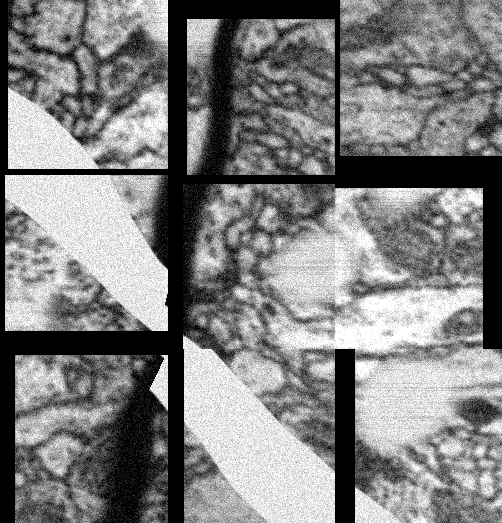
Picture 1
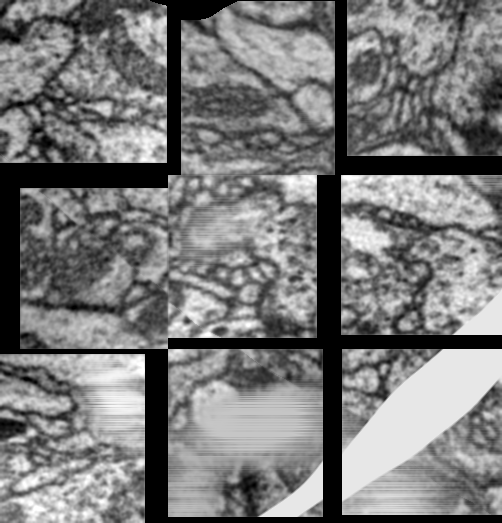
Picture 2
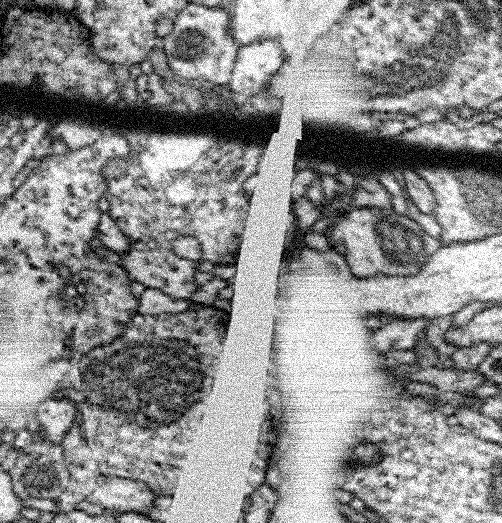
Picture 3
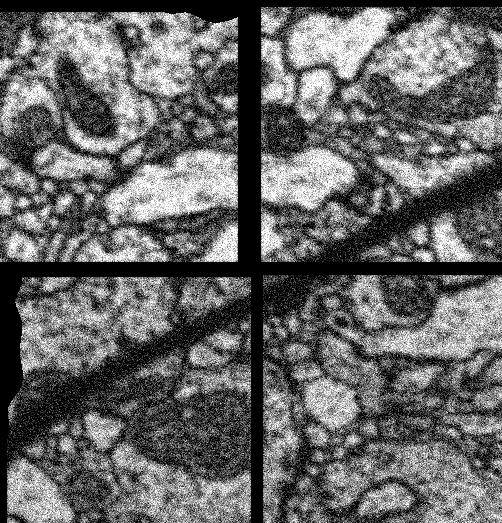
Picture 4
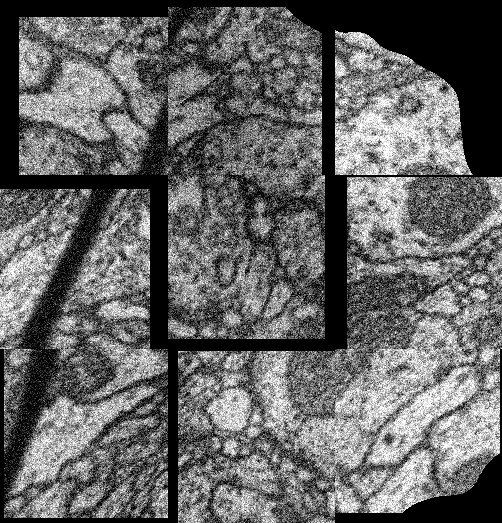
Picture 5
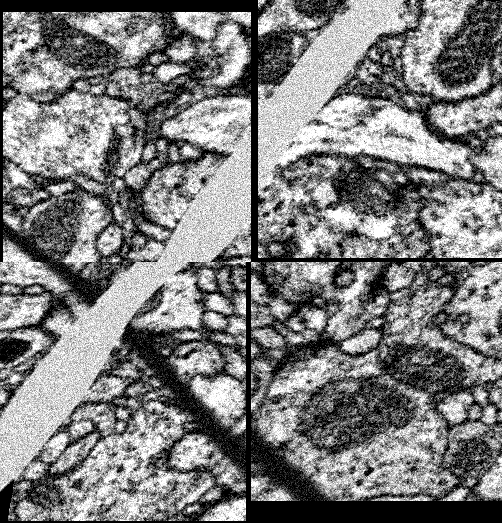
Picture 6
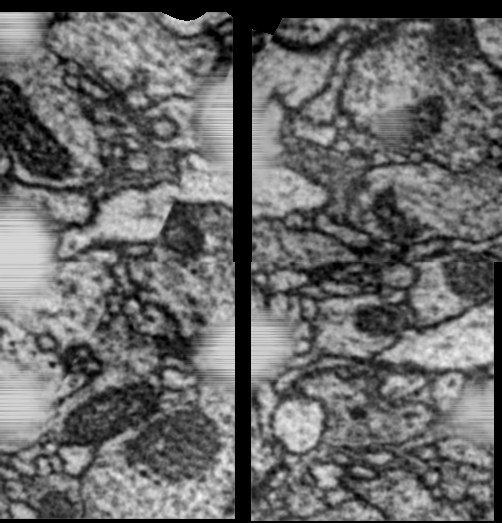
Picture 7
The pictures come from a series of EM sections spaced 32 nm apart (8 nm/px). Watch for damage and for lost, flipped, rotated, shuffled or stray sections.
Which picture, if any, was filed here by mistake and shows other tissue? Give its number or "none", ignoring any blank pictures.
none

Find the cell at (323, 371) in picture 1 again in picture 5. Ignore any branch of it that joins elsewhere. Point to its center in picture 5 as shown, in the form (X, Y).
(129, 428)

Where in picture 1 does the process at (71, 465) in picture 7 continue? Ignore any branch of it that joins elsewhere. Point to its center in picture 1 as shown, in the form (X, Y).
(58, 458)

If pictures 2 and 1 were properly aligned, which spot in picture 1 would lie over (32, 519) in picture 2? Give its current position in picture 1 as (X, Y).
(430, 503)

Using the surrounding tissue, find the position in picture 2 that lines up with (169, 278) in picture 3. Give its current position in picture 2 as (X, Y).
(357, 353)

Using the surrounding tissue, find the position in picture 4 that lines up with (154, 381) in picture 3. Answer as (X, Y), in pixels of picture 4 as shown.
(212, 435)

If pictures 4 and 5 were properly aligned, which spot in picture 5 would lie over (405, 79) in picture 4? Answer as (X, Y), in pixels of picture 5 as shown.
(64, 168)

